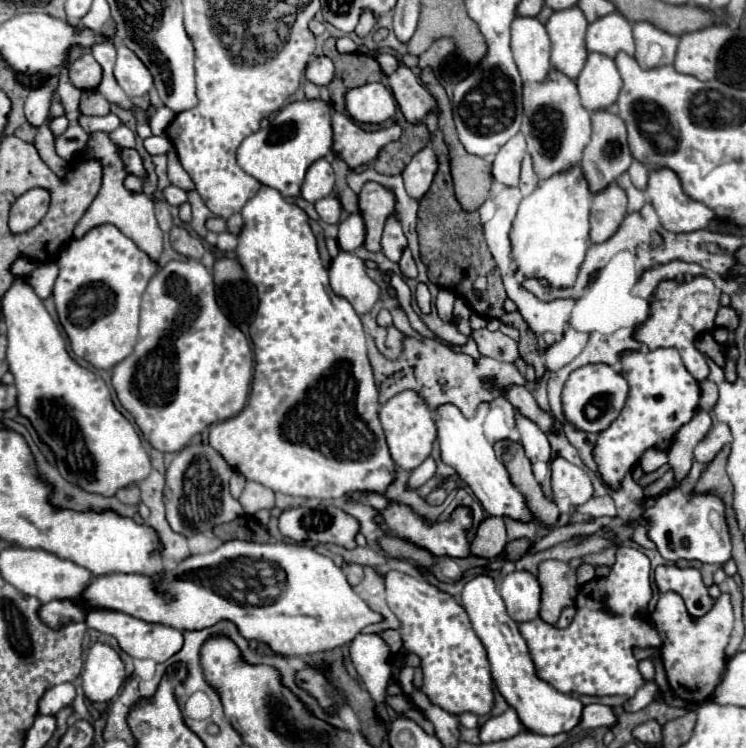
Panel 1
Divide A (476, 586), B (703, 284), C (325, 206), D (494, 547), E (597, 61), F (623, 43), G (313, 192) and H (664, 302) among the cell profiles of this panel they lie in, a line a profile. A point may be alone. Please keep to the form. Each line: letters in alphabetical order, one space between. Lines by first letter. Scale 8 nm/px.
A
B H
C
D
E
F
G

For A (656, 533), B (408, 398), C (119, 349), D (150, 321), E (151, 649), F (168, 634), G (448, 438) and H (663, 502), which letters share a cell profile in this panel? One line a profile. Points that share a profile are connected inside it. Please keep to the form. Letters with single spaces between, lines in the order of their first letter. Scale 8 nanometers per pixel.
A H
B
C
D
E F
G

